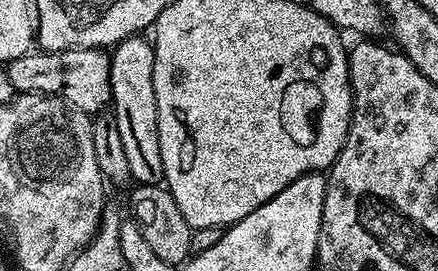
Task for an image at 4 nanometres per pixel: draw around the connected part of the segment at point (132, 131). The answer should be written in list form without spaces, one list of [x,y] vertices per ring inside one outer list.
[[[140,34],[122,39],[109,55],[111,69],[111,114],[119,129],[119,141],[123,145],[123,157],[127,157],[130,180],[142,183],[157,183],[164,180],[163,157],[159,153],[159,129],[155,109],[155,53],[153,44]]]

